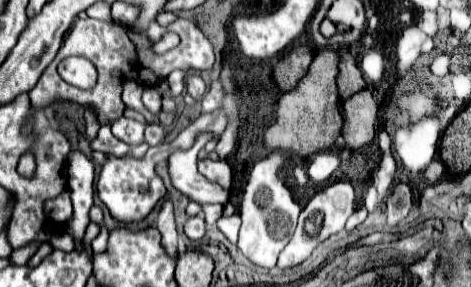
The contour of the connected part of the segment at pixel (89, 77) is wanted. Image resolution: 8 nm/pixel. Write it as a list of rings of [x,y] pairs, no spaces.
[[[66,57],[60,63],[60,75],[82,89],[90,89],[96,83],[96,67],[84,57]]]

